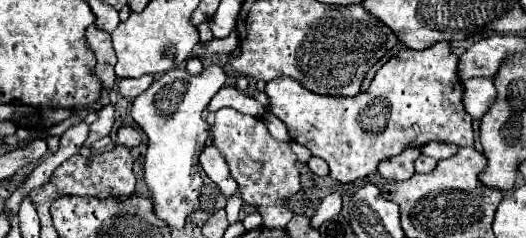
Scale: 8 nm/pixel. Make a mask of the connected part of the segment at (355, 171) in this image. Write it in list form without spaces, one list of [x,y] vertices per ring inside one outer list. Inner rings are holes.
[[[437,43],[425,51],[401,51],[377,71],[369,89],[357,97],[315,95],[289,77],[269,81],[265,95],[269,97],[269,113],[285,123],[293,141],[327,161],[331,179],[353,183],[375,173],[381,161],[407,147],[423,147],[431,141],[473,147],[473,127],[463,109],[457,63],[449,43]]]

